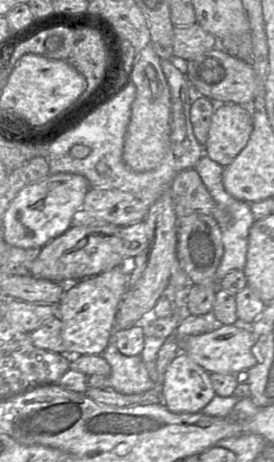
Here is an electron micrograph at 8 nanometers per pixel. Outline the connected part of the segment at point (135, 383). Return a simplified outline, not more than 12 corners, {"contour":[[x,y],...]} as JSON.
{"contour":[[112,341],[101,356],[108,386],[131,395],[155,387],[140,355],[125,356]]}

